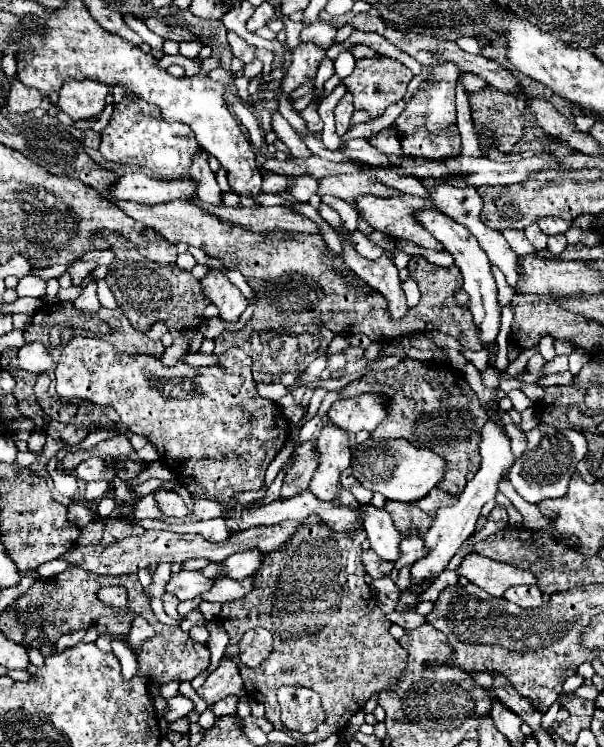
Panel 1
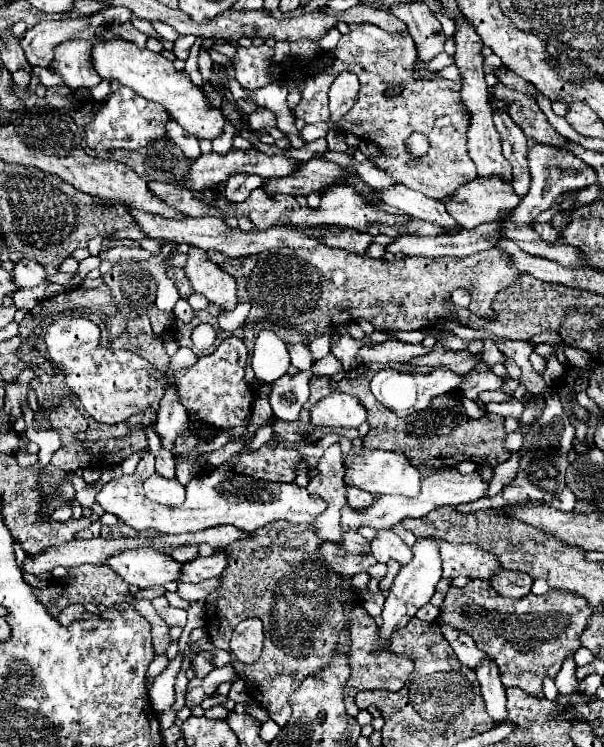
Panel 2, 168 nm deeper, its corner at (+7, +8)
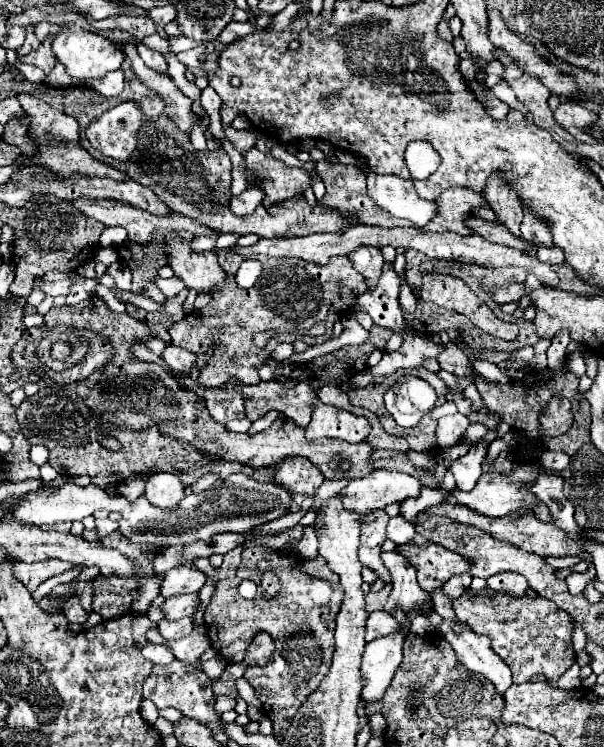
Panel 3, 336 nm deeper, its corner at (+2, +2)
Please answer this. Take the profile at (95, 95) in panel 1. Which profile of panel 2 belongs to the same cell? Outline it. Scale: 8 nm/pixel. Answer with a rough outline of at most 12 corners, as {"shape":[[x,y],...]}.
{"shape":[[69,39],[55,47],[51,67],[71,91],[101,81],[93,69],[93,41]]}

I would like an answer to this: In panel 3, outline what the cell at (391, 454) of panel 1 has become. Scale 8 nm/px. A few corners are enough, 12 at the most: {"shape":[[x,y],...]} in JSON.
{"shape":[[372,469],[340,491],[346,509],[368,515],[420,495],[412,475]]}

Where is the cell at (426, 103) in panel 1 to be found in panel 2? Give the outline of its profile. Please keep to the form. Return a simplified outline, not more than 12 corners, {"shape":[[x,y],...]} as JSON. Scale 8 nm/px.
{"shape":[[397,3],[421,61],[443,51],[441,23],[425,3]]}

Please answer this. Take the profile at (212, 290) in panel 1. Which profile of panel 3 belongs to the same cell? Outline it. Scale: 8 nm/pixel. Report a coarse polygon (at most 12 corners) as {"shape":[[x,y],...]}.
{"shape":[[168,239],[168,265],[196,293],[226,281],[214,251]]}

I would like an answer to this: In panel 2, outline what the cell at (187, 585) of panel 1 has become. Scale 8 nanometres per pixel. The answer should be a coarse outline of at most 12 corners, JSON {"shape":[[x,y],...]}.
{"shape":[[157,549],[121,551],[103,565],[139,589],[179,579]]}

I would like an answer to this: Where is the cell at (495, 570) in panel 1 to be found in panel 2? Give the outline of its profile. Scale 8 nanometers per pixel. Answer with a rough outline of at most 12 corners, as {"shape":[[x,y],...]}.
{"shape":[[439,541],[443,577],[489,579],[495,555]]}

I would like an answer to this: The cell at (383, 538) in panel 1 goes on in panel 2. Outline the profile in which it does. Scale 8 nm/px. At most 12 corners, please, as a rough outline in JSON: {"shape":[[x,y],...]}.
{"shape":[[389,529],[371,541],[377,563],[393,559],[407,565],[413,559],[407,547]]}

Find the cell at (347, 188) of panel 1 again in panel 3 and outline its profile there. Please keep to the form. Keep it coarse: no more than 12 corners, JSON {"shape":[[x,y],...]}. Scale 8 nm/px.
{"shape":[[258,149],[246,167],[260,179],[264,207],[294,199],[314,183],[306,169],[288,167]]}

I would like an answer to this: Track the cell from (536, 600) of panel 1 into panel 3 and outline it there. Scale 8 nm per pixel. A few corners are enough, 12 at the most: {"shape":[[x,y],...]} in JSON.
{"shape":[[498,573],[488,579],[494,591],[524,597],[528,581],[518,573]]}

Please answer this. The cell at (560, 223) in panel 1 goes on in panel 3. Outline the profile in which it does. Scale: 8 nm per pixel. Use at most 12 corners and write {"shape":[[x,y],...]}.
{"shape":[[538,247],[536,257],[548,265],[562,265],[564,253],[552,247]]}

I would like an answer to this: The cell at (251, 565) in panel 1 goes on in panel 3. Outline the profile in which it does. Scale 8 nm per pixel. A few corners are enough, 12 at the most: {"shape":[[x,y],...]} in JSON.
{"shape":[[196,567],[164,575],[162,595],[198,593],[206,575]]}

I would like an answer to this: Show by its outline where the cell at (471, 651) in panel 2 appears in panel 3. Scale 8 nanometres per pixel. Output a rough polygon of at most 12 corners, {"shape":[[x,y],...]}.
{"shape":[[440,589],[432,591],[434,611],[440,617],[456,621],[452,599]]}

